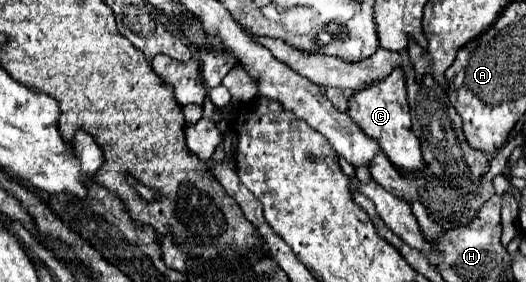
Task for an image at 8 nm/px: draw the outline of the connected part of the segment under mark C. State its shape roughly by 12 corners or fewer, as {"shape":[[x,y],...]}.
{"shape":[[403,70],[353,94],[347,114],[403,174],[425,168]]}

